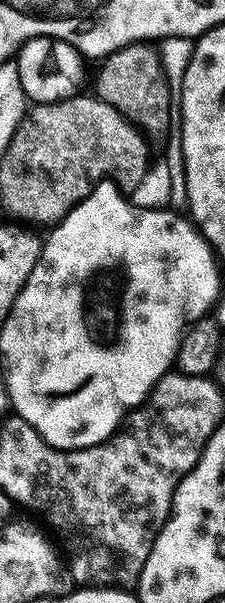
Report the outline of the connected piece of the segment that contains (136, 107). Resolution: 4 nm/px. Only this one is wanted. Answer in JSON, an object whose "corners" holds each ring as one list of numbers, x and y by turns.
{"corners":[[151,42,131,43,114,53,105,55,99,64,94,94,97,99,114,105,122,117,126,117,144,132,149,140,167,140,170,125,170,85,166,81,159,50]]}

